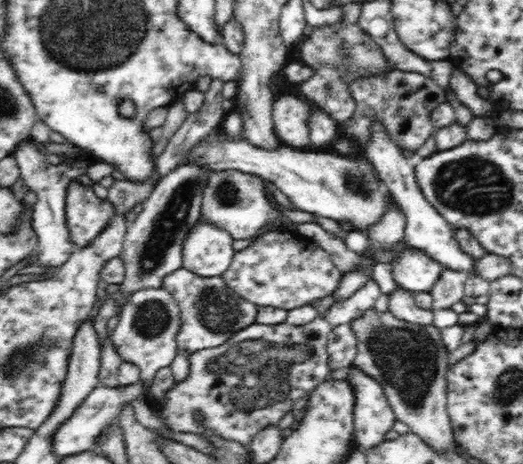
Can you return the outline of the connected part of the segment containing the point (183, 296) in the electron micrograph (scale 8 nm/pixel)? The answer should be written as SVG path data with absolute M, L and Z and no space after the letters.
M182 266L172 269L162 278L162 287L172 295L180 309L182 324L176 345L178 351L186 351L188 357L196 350L224 345L234 332L256 323L259 306L226 286L222 277L198 276Z

